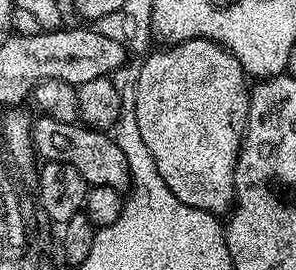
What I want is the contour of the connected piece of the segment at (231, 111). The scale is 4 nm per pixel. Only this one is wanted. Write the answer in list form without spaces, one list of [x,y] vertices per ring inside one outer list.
[[[206,38],[174,42],[157,49],[161,50],[154,49],[142,61],[139,88],[135,92],[135,120],[139,120],[143,144],[147,144],[151,156],[155,156],[155,168],[159,168],[163,184],[167,184],[183,204],[206,210],[208,214],[224,215],[235,201],[235,164],[249,115],[250,87],[245,86],[245,69],[232,52]]]

